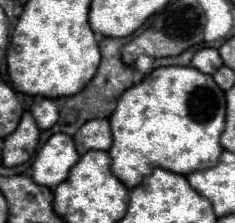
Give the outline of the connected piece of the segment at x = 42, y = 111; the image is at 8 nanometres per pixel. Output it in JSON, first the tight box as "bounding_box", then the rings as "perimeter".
{"bounding_box":[31,97,59,129],"perimeter":[[[47,97],[37,99],[33,103],[33,107],[31,107],[31,113],[33,113],[33,117],[35,117],[35,121],[37,121],[37,125],[41,129],[53,127],[57,123],[57,119],[59,119],[59,107],[55,105],[53,99],[47,99]]]}

